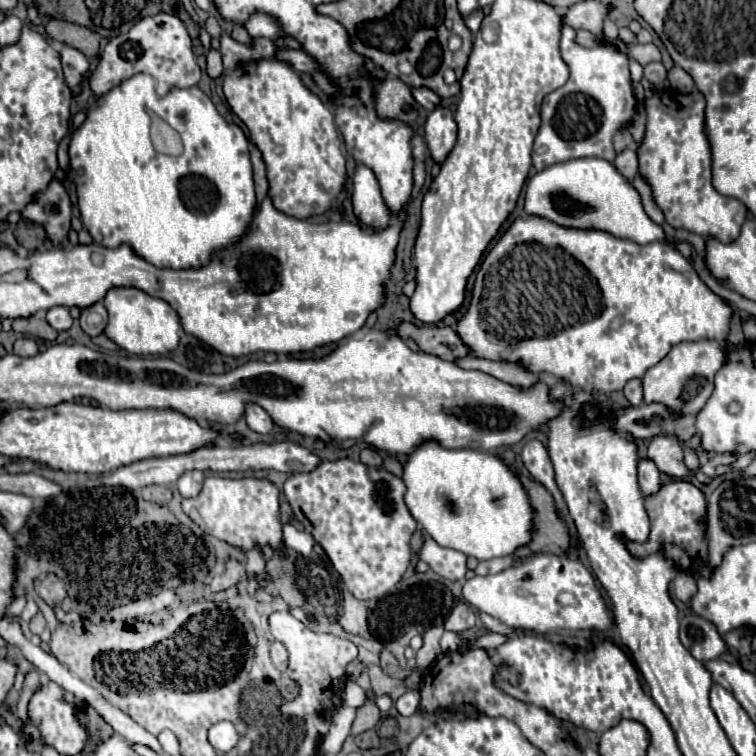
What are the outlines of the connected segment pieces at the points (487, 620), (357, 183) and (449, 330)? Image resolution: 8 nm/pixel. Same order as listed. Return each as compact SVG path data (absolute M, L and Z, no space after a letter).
M479 613L479 621L489 629L489 631L495 631L495 633L503 633L503 635L507 635L507 637L513 637L513 629L509 629L509 627L505 627L501 621L497 621L497 619L493 619L491 615L485 615L485 613Z
M357 163L353 173L351 203L359 223L367 225L373 231L383 231L393 219L393 213L389 211L389 207L385 207L379 183L373 171L361 163Z
M399 323L395 329L401 339L413 339L421 351L429 355L437 355L445 361L457 361L459 357L469 355L469 349L463 345L453 327L437 327L437 325L413 325Z

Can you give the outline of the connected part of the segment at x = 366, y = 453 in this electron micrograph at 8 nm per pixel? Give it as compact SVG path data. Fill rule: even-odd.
M365 447L365 449L361 449L361 463L365 463L367 467L375 467L375 469L379 469L381 463L383 463L383 459L381 459L381 455L379 455L375 449Z

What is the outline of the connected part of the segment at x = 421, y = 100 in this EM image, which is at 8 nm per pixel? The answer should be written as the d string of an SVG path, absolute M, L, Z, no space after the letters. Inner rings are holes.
M417 87L417 89L413 89L413 97L415 97L417 103L423 105L427 111L433 111L433 109L441 103L441 97L435 95L435 93L433 93L431 89L427 89L427 87Z

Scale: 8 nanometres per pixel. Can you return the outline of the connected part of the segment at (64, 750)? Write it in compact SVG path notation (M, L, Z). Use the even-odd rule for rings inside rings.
M53 681L43 683L41 689L33 693L27 705L27 715L29 721L39 729L43 743L53 747L59 755L77 755L83 751L83 745L89 741L87 725L75 713L75 703L63 701L63 689Z

